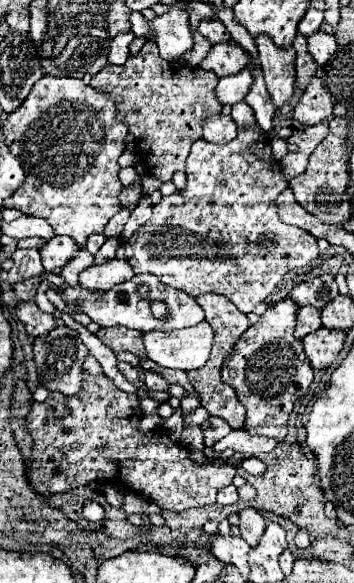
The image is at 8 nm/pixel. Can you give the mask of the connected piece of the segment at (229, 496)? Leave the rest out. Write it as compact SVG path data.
M233 484L227 488L221 488L217 494L217 504L223 504L223 506L231 506L237 500L239 500L239 496L237 496L237 488Z

